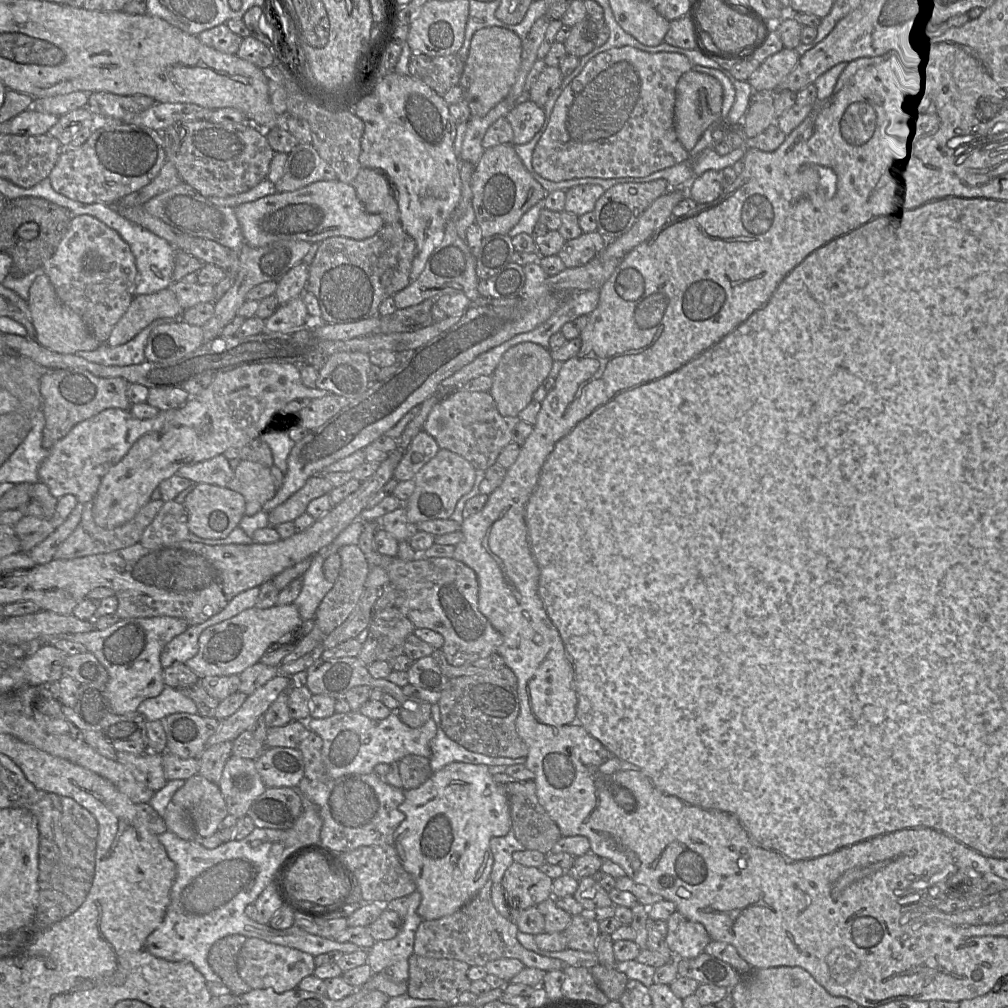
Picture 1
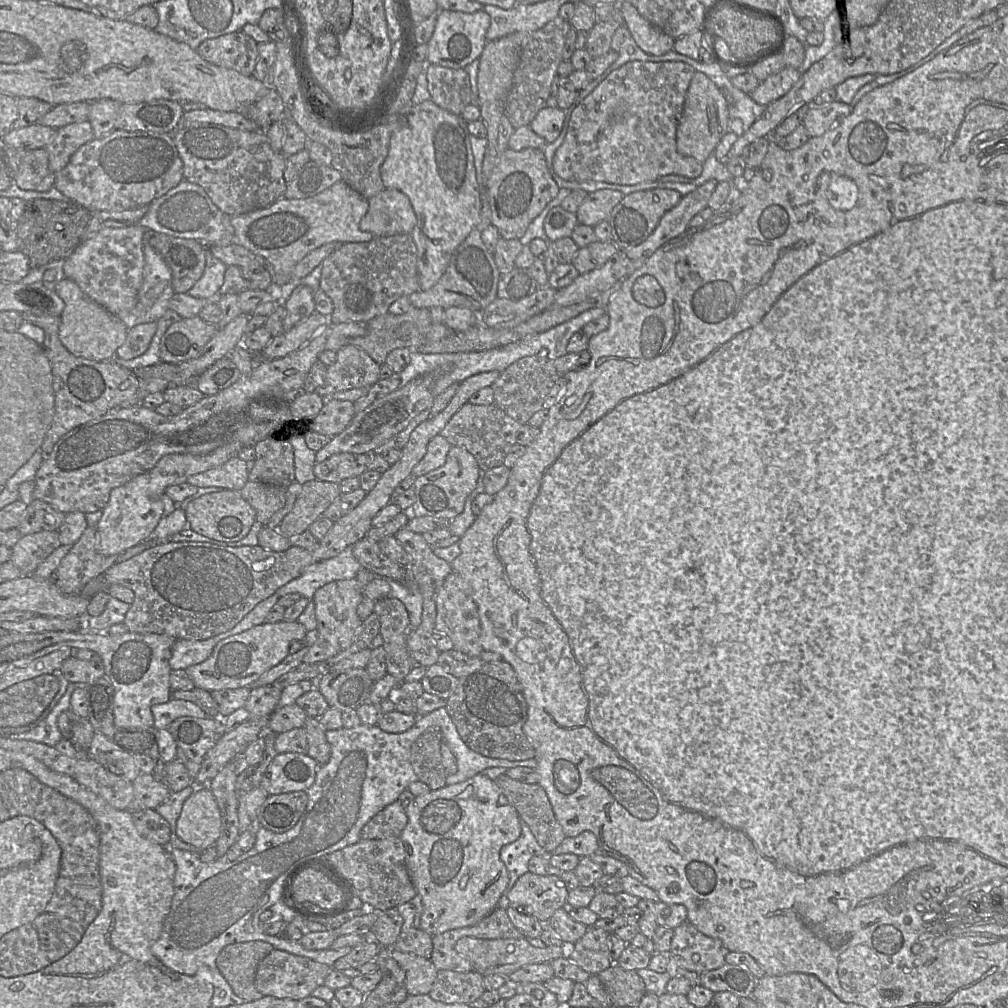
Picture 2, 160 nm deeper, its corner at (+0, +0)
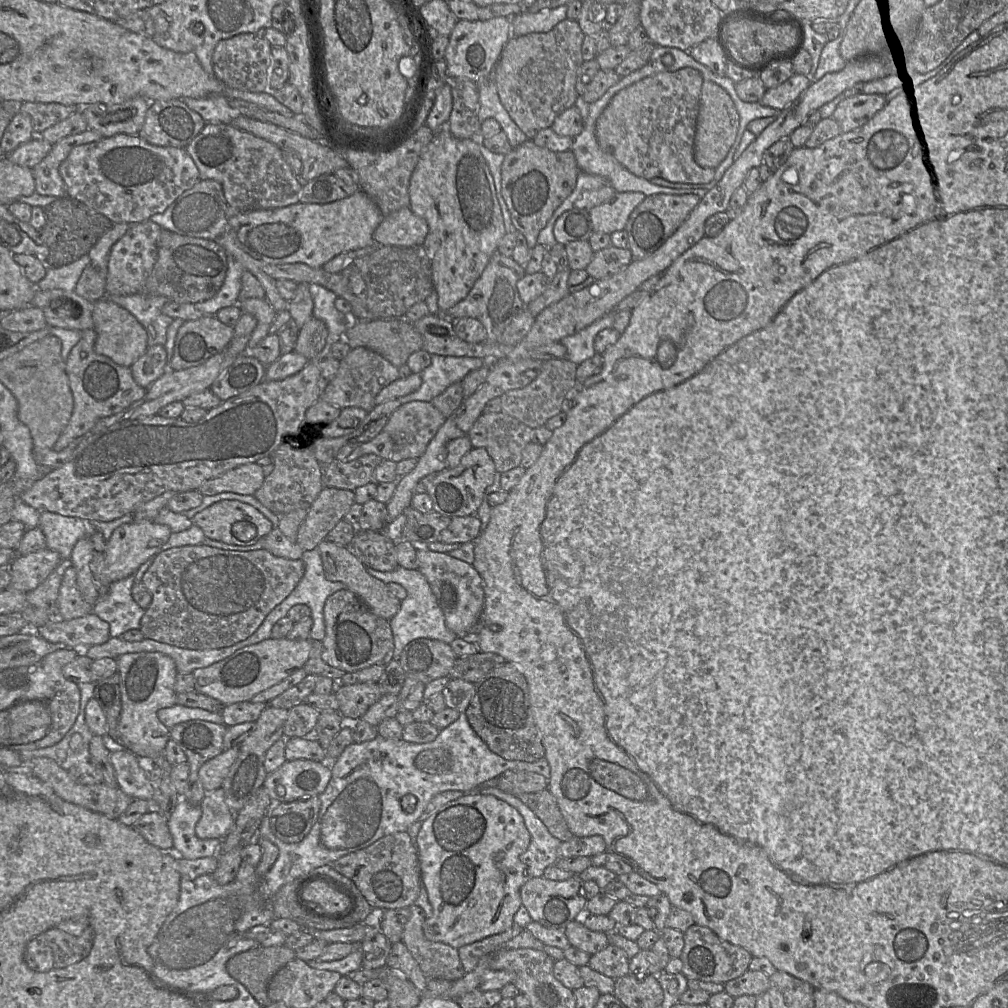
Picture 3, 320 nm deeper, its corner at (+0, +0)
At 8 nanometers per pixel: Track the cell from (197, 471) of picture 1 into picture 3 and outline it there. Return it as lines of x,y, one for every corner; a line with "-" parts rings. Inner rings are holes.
249,463
203,482
198,491
203,496
212,496
223,492
254,495
263,485
264,479
262,466
257,463

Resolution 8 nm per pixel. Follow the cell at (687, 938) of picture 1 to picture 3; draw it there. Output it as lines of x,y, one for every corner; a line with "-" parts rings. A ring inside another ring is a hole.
693,924
684,932
684,946
679,957
683,964
681,973
687,979
722,984
745,973
752,958
744,948
719,938
708,927
697,924

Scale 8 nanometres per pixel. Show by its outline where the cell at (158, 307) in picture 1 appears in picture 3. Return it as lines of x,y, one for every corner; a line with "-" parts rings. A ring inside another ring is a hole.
160,344
148,346
145,354
129,367
135,382
147,389
161,377
168,369
166,355
164,346

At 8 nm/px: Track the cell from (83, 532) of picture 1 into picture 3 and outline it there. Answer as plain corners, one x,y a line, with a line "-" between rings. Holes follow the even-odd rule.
69,564
64,573
58,595
59,619
71,620
92,612
92,606
82,597
78,585
76,571

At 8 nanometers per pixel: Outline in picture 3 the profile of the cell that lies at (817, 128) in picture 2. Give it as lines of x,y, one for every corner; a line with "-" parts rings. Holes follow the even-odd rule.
858,94
840,102
831,118
837,122
842,133
847,133
866,124
887,100
880,94

